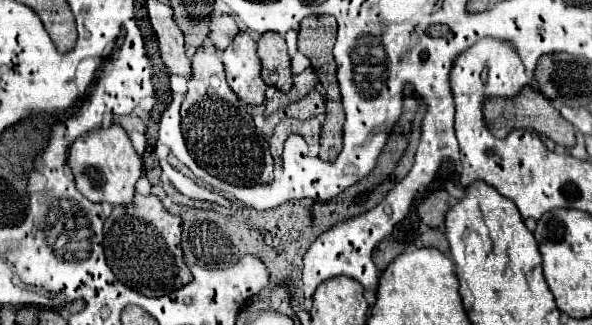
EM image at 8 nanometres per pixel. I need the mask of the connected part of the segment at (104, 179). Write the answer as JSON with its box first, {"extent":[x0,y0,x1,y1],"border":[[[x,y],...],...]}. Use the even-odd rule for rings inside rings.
{"extent":[67,125,143,205],"border":[[[111,125],[109,129],[99,129],[99,131],[89,131],[85,137],[77,139],[73,147],[69,149],[69,159],[67,159],[69,169],[75,175],[77,189],[93,203],[111,203],[111,205],[129,205],[135,195],[135,183],[143,175],[143,163],[141,157],[135,153],[125,129],[121,125]]]}

